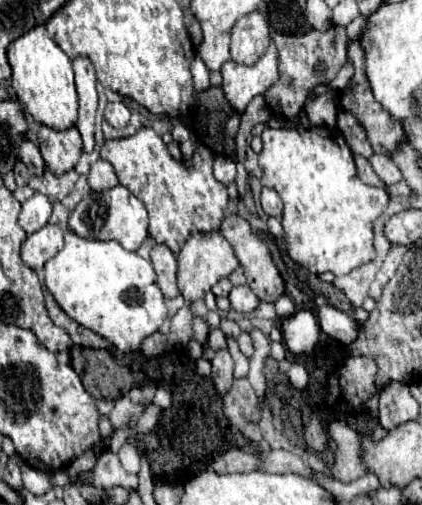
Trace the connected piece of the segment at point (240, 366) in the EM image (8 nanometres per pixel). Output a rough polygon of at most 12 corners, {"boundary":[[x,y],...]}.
{"boundary":[[227,338],[229,352],[235,362],[235,378],[245,378],[249,358],[233,338]]}

